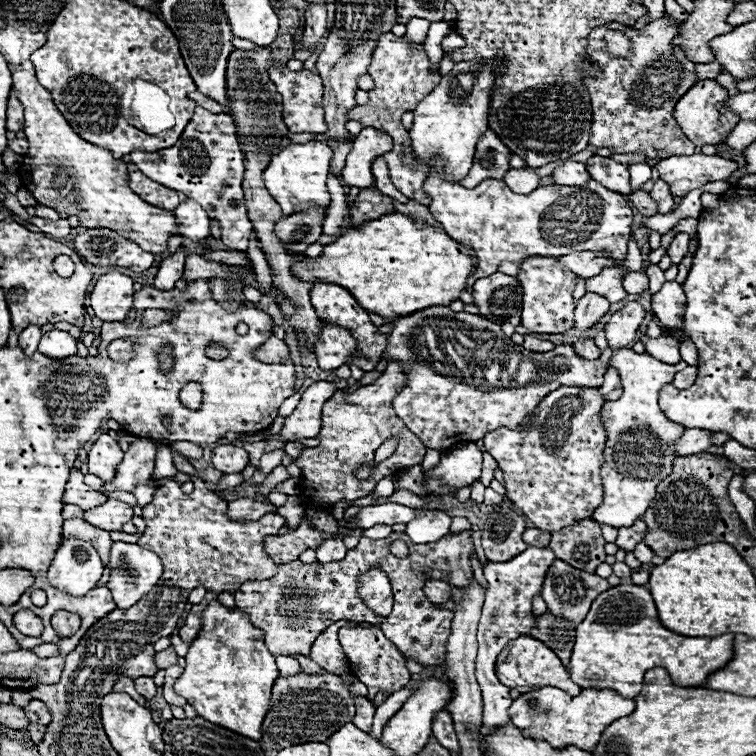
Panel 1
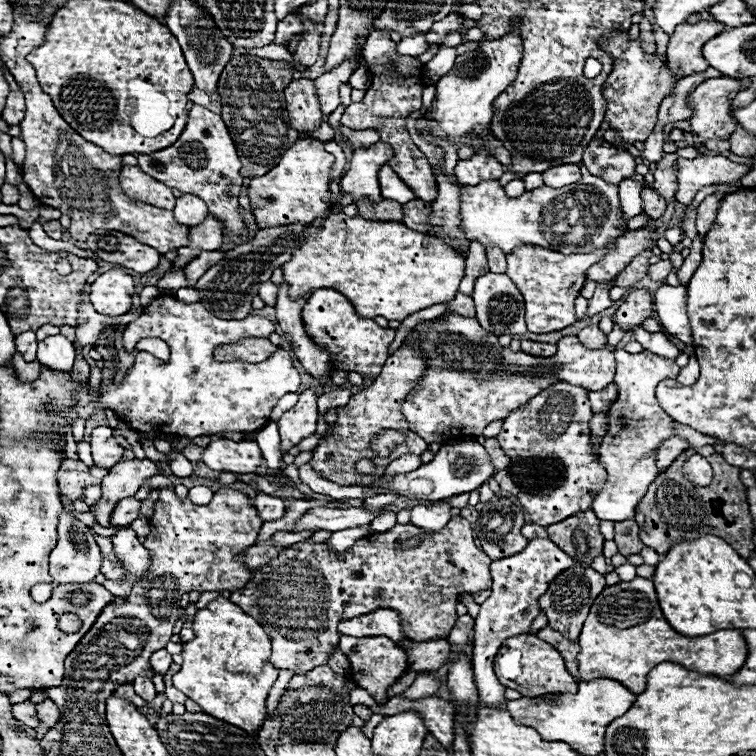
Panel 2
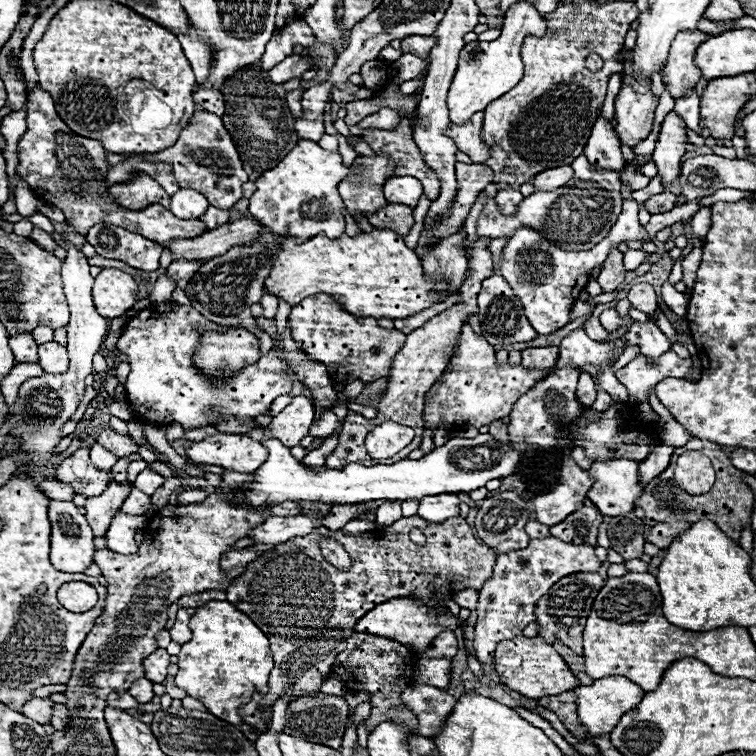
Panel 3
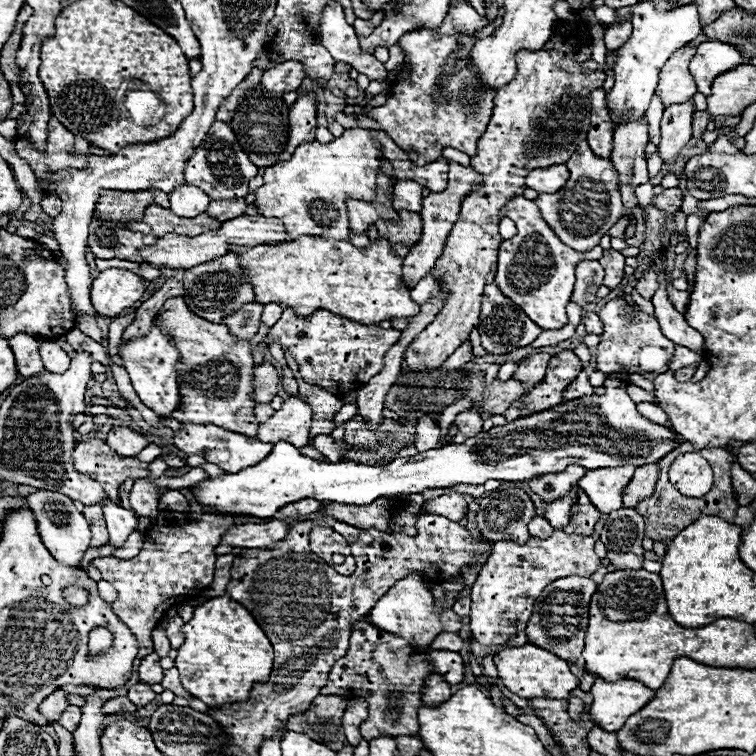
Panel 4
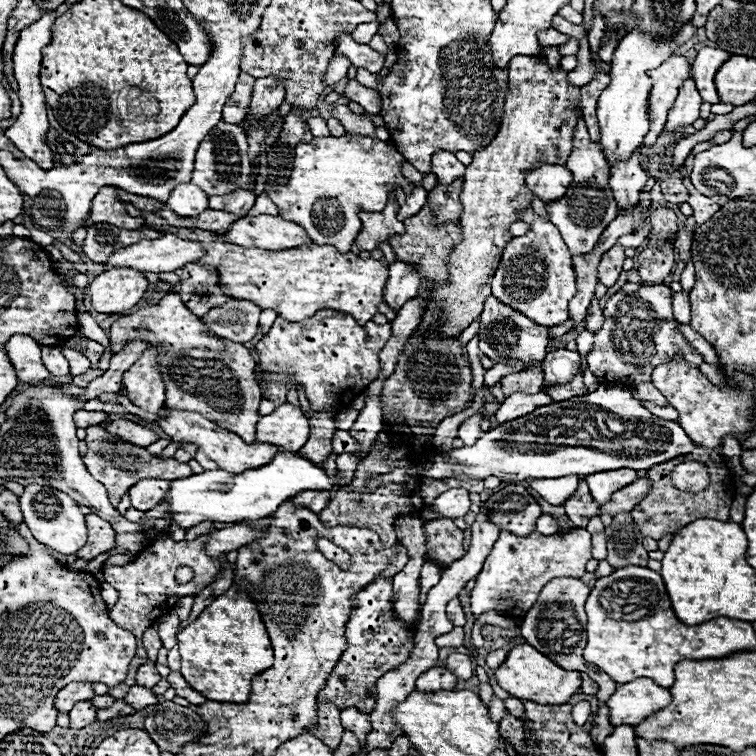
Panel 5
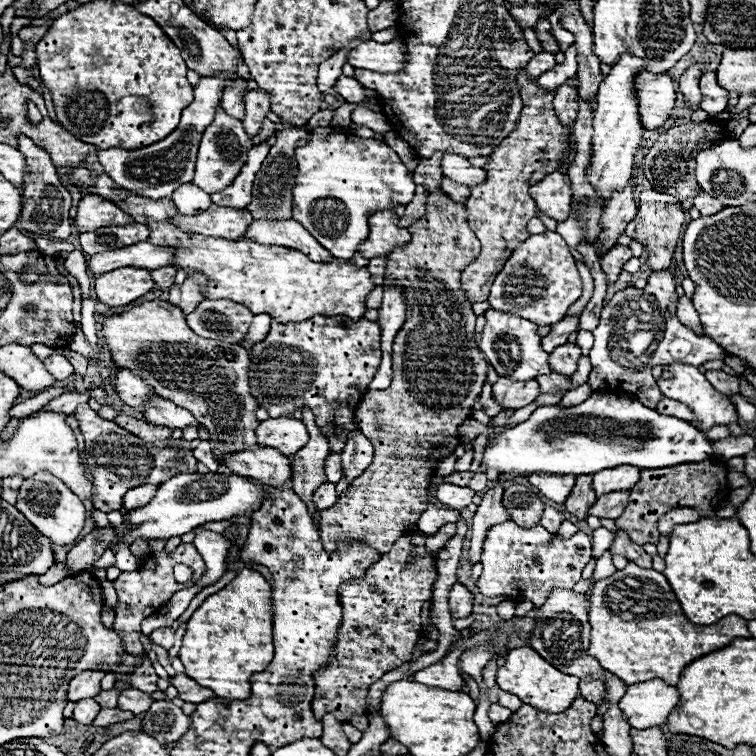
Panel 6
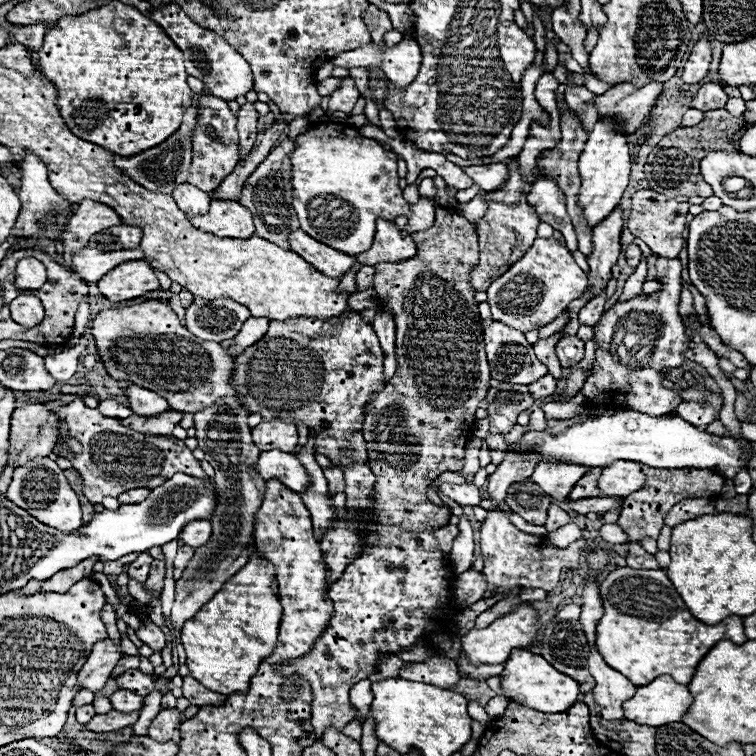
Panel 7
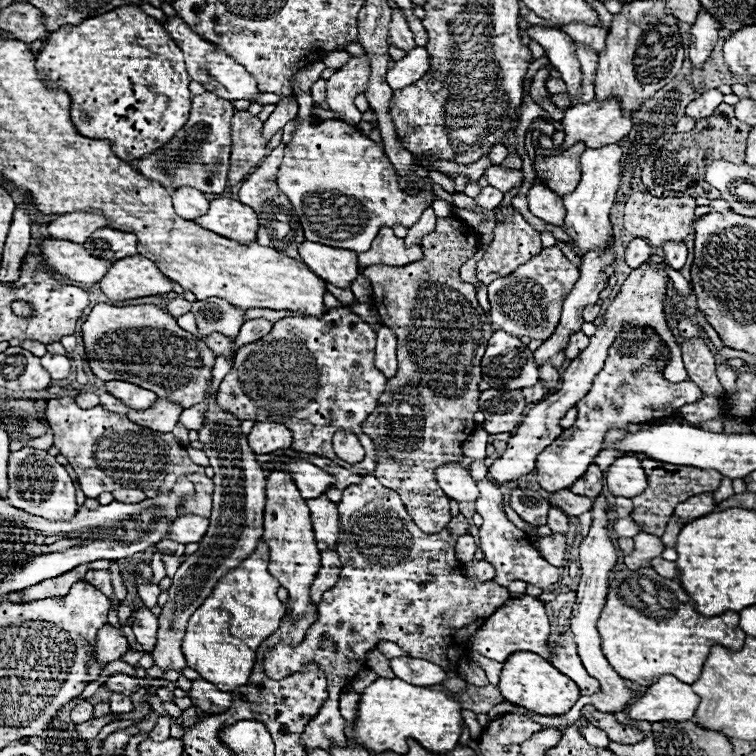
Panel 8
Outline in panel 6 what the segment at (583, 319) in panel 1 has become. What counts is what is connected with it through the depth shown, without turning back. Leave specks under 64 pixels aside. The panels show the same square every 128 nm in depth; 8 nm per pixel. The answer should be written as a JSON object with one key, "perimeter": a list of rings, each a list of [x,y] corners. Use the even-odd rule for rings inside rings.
{"perimeter":[[[616,244],[606,254],[600,256],[600,266],[602,266],[604,274],[608,276],[608,282],[610,284],[614,284],[618,280],[618,274],[622,272],[624,262],[628,262],[630,258],[632,258],[630,248],[628,246],[620,246],[620,244]]]}

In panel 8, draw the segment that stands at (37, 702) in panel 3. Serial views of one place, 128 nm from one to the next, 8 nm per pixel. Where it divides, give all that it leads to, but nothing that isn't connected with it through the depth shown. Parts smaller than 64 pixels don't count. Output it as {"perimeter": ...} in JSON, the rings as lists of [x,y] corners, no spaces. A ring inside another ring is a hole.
{"perimeter":[[[102,626],[98,630],[98,638],[96,638],[96,662],[100,666],[106,666],[108,662],[120,660],[124,652],[128,652],[130,646],[126,642],[126,638],[112,626]]]}

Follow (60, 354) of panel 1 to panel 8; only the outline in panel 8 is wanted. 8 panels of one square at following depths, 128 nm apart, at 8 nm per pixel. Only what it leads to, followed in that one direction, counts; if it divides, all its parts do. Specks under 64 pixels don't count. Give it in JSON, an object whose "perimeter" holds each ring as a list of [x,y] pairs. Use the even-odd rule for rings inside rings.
{"perimeter":[[[46,354],[42,356],[42,366],[50,372],[52,380],[64,380],[70,376],[72,372],[72,360],[68,356],[60,356],[60,354]]]}

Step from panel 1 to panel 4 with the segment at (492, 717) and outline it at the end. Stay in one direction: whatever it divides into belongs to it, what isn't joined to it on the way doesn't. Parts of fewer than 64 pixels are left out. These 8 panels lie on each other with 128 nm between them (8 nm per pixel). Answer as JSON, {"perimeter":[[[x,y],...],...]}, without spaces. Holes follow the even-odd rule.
{"perimeter":[[[554,530],[546,540],[530,538],[526,544],[502,540],[492,544],[492,556],[472,584],[472,638],[482,648],[488,648],[502,646],[518,632],[524,632],[540,590],[558,578],[590,576],[600,568],[600,558],[594,554],[594,544],[596,542],[592,536],[564,534],[562,530]]]}

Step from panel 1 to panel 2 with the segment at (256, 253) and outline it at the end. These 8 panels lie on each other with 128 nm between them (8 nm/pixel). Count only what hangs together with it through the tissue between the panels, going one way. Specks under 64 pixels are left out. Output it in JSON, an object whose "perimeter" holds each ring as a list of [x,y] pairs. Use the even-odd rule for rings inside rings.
{"perimeter":[[[266,280],[266,282],[262,282],[262,284],[260,284],[258,294],[260,294],[260,298],[262,298],[262,300],[264,300],[268,306],[274,306],[274,304],[276,304],[278,286],[276,286],[276,284],[272,284],[270,280]]]}

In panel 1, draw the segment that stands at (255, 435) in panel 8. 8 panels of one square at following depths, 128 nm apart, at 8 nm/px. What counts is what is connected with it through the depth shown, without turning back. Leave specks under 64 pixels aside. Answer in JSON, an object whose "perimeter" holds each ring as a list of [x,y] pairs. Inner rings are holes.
{"perimeter":[[[326,380],[314,382],[310,388],[306,388],[302,392],[302,400],[298,408],[286,418],[282,436],[288,442],[300,440],[300,438],[316,438],[322,428],[322,406],[328,398],[332,398],[336,390],[338,390],[336,384]]]}

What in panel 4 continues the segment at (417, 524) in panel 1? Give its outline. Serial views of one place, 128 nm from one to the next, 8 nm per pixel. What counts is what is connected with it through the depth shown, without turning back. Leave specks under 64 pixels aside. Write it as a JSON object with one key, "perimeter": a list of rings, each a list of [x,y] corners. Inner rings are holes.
{"perimeter":[[[448,492],[448,494],[442,494],[442,496],[438,496],[438,498],[426,500],[424,506],[422,506],[422,512],[446,516],[446,518],[458,522],[458,520],[464,516],[466,506],[468,506],[468,504],[464,502],[462,494],[458,494],[458,492]]]}

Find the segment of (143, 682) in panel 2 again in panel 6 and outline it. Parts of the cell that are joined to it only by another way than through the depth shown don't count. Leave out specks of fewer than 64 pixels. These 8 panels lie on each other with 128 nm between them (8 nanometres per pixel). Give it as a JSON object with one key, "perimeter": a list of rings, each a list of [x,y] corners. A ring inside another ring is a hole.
{"perimeter":[[[128,688],[128,690],[122,690],[120,692],[120,698],[118,698],[118,708],[120,710],[130,710],[134,714],[142,714],[144,710],[148,710],[148,706],[152,704],[154,700],[150,698],[150,694],[142,692],[142,690],[136,690],[136,688]]]}

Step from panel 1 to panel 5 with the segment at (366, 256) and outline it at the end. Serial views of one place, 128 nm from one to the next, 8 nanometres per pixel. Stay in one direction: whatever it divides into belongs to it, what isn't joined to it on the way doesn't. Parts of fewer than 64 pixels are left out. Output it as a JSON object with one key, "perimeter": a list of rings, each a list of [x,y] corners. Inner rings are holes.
{"perimeter":[[[126,202],[128,214],[140,214],[148,226],[154,226],[160,232],[180,234],[180,238],[200,238],[206,244],[206,254],[198,264],[208,264],[220,272],[220,282],[228,294],[234,298],[248,298],[256,302],[262,310],[276,310],[288,322],[300,322],[310,318],[318,310],[338,310],[342,314],[354,316],[358,324],[366,324],[378,312],[378,306],[384,302],[384,286],[388,280],[388,262],[382,256],[380,260],[368,258],[362,260],[354,252],[338,252],[334,246],[320,244],[302,244],[290,250],[260,250],[260,248],[242,248],[230,242],[224,242],[220,236],[206,230],[178,230],[164,222],[164,218],[154,212],[136,210]]]}

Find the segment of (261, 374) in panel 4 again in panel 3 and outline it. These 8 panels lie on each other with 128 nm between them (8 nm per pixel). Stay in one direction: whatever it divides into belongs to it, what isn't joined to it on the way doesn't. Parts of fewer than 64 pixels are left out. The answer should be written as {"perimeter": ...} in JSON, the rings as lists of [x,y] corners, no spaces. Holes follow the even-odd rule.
{"perimeter":[[[152,302],[150,308],[134,316],[126,324],[119,343],[116,345],[129,357],[131,370],[126,378],[126,398],[130,400],[128,406],[134,414],[134,420],[140,420],[144,424],[154,424],[154,426],[168,426],[172,422],[178,422],[182,424],[184,430],[210,426],[210,424],[216,424],[216,420],[224,420],[226,416],[234,416],[240,420],[254,420],[258,414],[266,414],[270,410],[274,398],[288,394],[292,390],[292,378],[286,374],[282,366],[280,350],[270,350],[256,364],[240,368],[230,378],[214,378],[198,370],[194,366],[194,354],[200,346],[200,334],[202,332],[228,332],[228,330],[232,328],[218,326],[216,322],[210,322],[202,314],[198,314],[198,310],[194,310],[192,306],[182,306],[176,302]]]}

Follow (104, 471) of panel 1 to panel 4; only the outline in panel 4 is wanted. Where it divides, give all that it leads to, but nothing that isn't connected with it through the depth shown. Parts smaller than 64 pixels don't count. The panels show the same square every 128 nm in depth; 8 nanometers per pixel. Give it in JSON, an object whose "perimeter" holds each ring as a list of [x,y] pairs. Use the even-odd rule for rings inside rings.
{"perimeter":[[[112,428],[106,436],[106,444],[120,456],[134,456],[138,454],[140,450],[144,450],[150,442],[146,440],[146,436],[138,434],[136,430],[130,430],[130,428]]]}

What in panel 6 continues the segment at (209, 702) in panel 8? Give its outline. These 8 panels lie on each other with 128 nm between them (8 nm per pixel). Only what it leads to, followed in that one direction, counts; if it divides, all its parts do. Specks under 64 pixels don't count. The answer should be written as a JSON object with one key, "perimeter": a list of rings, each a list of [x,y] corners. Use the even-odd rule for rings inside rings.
{"perimeter":[[[176,674],[172,676],[172,686],[178,688],[178,696],[184,702],[206,702],[208,698],[216,698],[216,694],[212,694],[212,690],[204,690],[202,686],[196,686],[196,682],[192,682],[192,678],[188,678],[186,674]]]}

